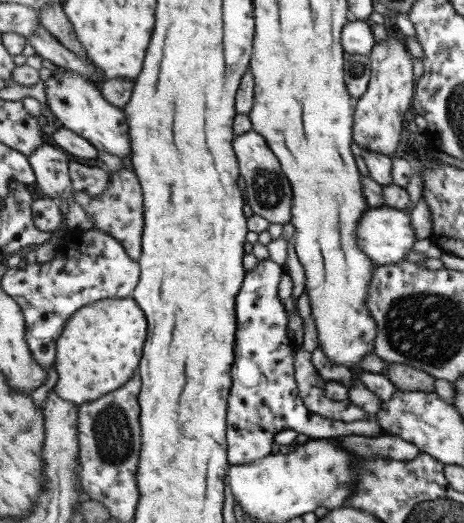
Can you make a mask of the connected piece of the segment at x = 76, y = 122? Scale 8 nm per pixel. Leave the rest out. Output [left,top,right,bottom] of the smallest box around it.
[41,66,132,159]

